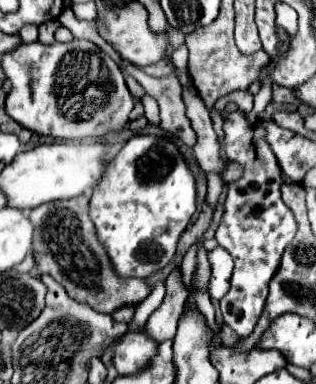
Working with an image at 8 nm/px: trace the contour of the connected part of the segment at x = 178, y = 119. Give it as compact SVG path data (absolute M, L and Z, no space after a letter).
M121 60L119 68L127 74L131 74L153 98L157 98L157 104L161 108L161 126L181 138L187 146L193 146L195 134L191 128L189 118L185 116L185 104L181 96L181 84L177 78L177 72L173 72L167 78L153 78L147 76L143 70L139 70L135 64Z

